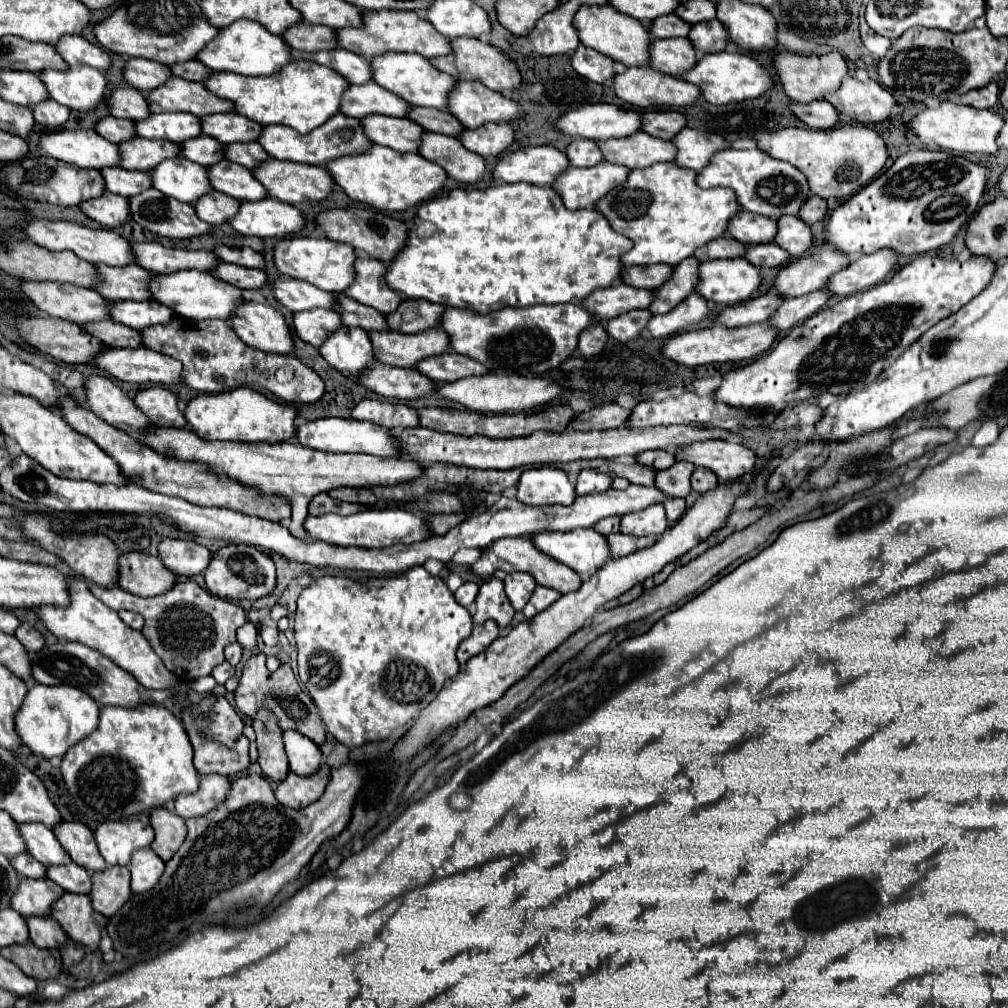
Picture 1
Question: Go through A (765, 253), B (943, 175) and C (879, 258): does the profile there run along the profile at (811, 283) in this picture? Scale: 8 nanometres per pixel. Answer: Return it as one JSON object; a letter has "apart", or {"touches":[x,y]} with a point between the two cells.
{"A":{"touches":[786,263]},"B":{"touches":[839,251]},"C":{"touches":[837,272]}}

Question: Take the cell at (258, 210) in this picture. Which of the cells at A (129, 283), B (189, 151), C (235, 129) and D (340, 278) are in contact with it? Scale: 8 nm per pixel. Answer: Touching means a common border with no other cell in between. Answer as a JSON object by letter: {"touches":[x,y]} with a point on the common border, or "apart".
{"A":"apart","B":"apart","C":"apart","D":{"touches":[287,236]}}

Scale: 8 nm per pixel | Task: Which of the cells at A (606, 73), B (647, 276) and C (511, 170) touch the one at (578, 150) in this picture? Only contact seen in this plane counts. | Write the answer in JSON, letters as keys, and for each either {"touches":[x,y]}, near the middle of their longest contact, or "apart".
{"A":"apart","B":"apart","C":{"touches":[566,156]}}

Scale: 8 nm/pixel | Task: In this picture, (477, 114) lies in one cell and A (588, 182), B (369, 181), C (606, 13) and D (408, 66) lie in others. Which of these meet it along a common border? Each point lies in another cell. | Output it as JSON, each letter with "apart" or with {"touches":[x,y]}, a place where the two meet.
{"A":"apart","B":"apart","C":"apart","D":{"touches":[449,94]}}

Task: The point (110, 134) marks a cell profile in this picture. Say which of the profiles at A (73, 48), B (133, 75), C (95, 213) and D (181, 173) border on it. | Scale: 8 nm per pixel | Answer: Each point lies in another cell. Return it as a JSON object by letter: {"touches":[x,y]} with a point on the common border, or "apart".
{"A":"apart","B":"apart","C":"apart","D":"apart"}

